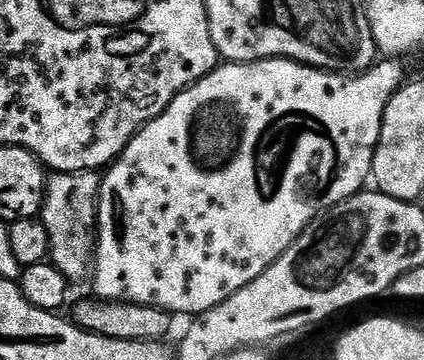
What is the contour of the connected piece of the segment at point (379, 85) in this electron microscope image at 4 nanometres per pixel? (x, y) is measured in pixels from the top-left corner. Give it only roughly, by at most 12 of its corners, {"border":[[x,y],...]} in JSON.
{"border":[[399,58],[224,61],[103,172],[95,298],[195,317],[365,190]]}

